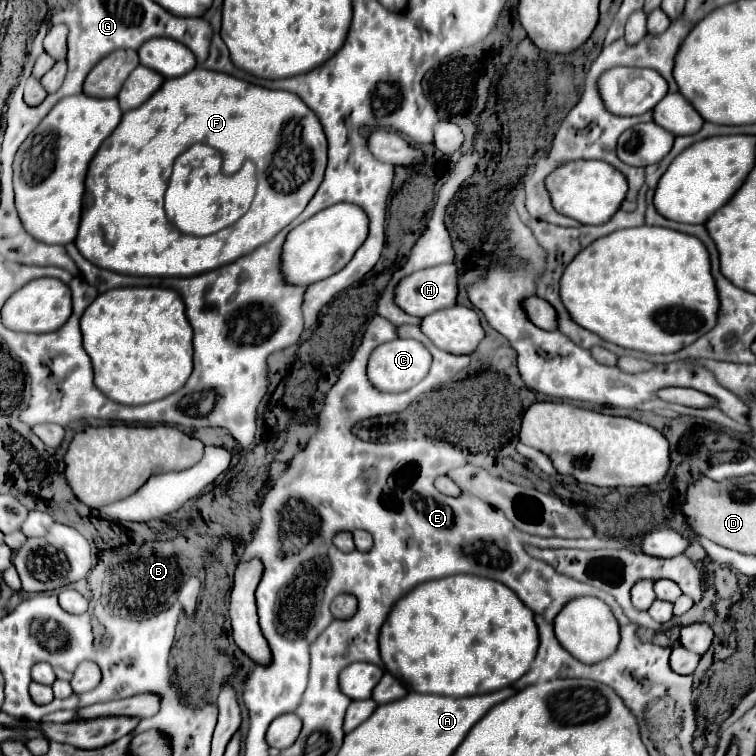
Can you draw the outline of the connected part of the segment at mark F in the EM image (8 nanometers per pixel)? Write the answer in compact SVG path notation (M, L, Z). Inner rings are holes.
M194 68L180 78L168 78L164 86L152 98L148 98L148 102L144 102L144 106L128 110L116 130L102 142L98 154L88 166L84 182L86 192L82 198L82 220L74 244L80 254L94 266L120 274L196 276L210 272L266 244L306 208L324 178L326 148L328 144L320 120L296 94L254 86L230 74ZM196 142L208 144L222 154L224 174L238 172L244 160L252 160L258 174L258 192L250 210L234 226L224 228L208 238L192 238L180 234L168 224L164 214L164 192L172 164L182 154L182 150Z

